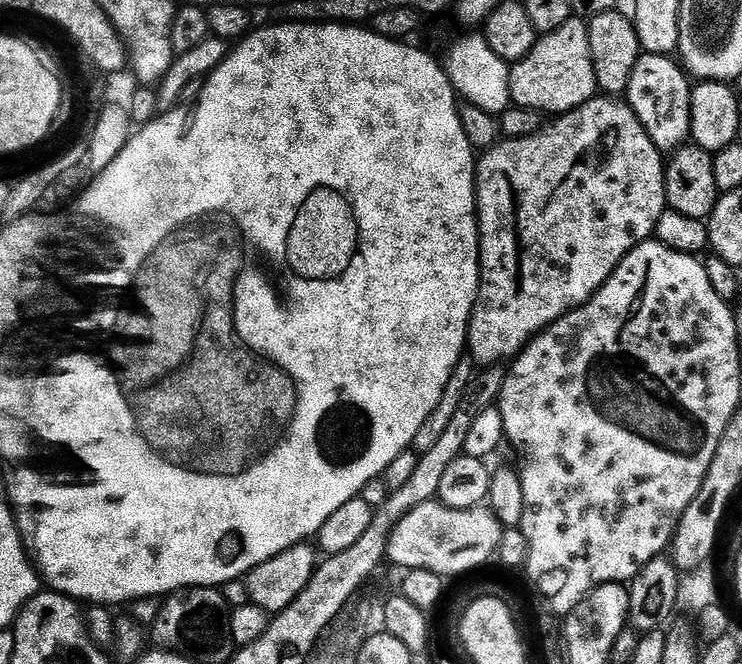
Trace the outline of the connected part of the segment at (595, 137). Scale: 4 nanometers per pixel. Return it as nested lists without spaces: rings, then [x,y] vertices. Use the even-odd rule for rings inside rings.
[[[593,98],[583,108],[566,112],[559,117],[557,124],[548,124],[521,140],[508,140],[497,143],[479,157],[476,169],[476,211],[478,213],[478,299],[476,310],[468,322],[468,343],[466,352],[480,364],[496,364],[515,357],[533,336],[544,331],[569,311],[579,308],[593,296],[608,279],[616,267],[627,258],[638,245],[653,239],[658,218],[666,210],[664,198],[664,170],[666,160],[654,146],[650,134],[634,114],[634,110],[620,98]]]

